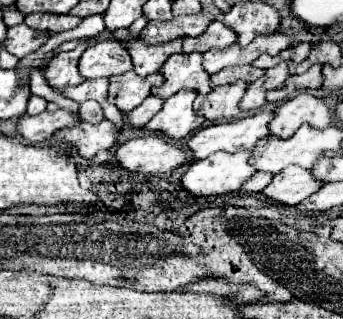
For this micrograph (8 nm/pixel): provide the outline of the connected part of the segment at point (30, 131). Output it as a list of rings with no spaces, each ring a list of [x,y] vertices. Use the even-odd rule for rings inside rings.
[[[56,110],[56,112],[42,112],[38,116],[30,116],[30,114],[22,114],[18,118],[18,126],[16,132],[26,138],[30,144],[40,144],[46,138],[50,138],[54,132],[62,130],[62,128],[72,128],[76,126],[80,120],[76,116],[72,116],[68,110]]]

